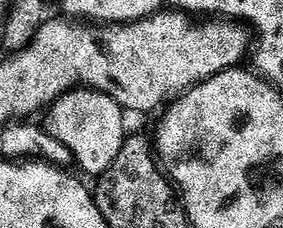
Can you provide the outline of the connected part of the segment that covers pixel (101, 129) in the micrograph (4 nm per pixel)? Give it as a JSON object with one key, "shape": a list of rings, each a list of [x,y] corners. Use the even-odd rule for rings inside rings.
{"shape":[[[79,86],[58,98],[48,114],[48,131],[54,138],[58,138],[58,142],[62,142],[62,146],[70,149],[77,165],[88,164],[88,172],[92,178],[99,178],[112,168],[126,139],[126,113],[118,102],[114,102],[114,98],[95,88]]]}

